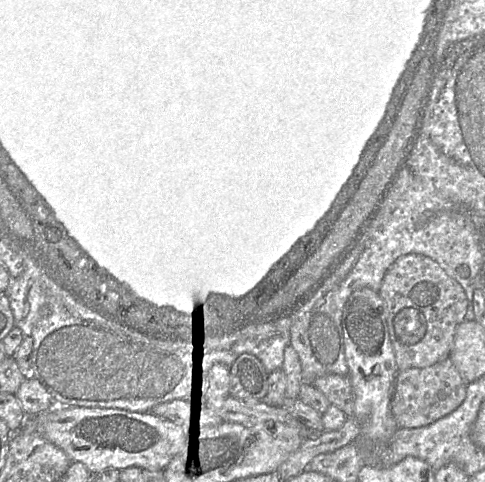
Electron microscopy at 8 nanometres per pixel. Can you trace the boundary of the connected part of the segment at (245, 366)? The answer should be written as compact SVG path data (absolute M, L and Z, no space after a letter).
M241 354L230 367L229 395L243 401L263 400L269 390L268 376L256 356Z

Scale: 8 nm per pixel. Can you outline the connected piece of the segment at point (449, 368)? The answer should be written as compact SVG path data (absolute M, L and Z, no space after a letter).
M449 357L429 367L398 371L390 404L392 415L399 428L427 426L461 405L467 385Z

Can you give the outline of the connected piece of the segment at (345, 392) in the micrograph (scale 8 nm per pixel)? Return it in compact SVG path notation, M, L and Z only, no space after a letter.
M326 374L316 378L312 385L321 391L331 404L338 407L347 417L354 410L354 393L348 376Z

